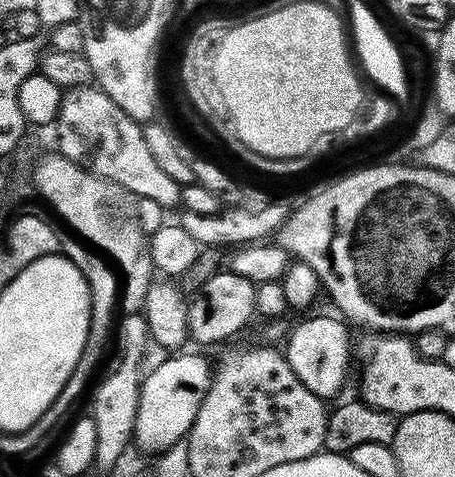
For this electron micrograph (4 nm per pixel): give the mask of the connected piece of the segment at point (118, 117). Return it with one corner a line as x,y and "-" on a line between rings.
96,85
68,88
61,96
61,108
55,124
57,130
56,150
72,163
88,167
104,179
123,185
138,199
151,198
164,209
180,208
182,184
171,181
155,161
147,145
142,124
132,119
107,93

